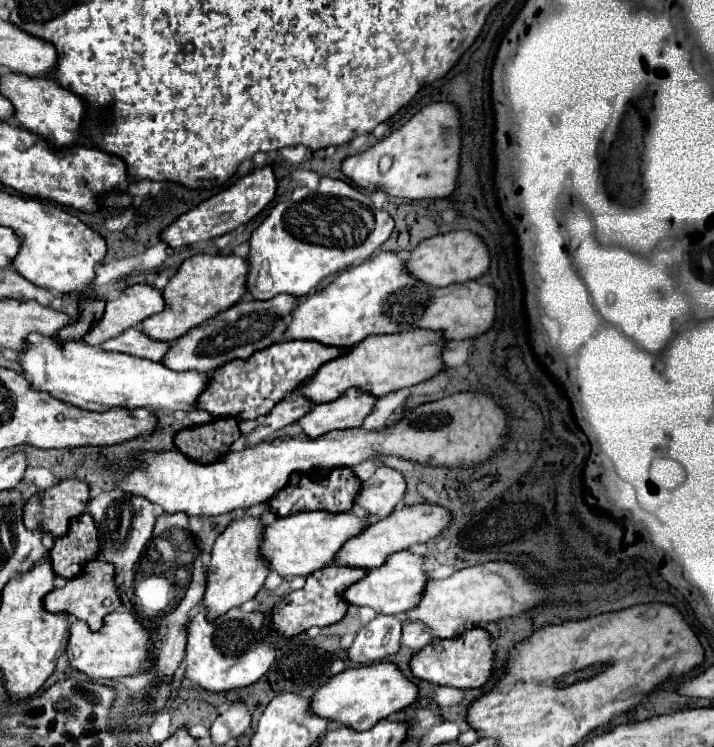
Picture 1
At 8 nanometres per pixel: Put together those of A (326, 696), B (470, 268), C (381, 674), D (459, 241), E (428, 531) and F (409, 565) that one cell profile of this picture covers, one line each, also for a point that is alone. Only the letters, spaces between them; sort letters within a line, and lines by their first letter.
A C
B D
E
F

